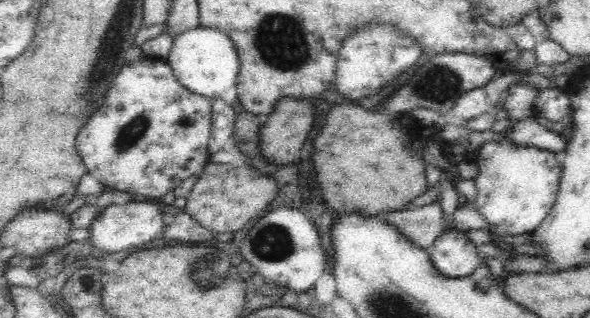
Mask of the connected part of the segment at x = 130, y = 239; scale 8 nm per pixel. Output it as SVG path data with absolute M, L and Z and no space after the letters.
M135 199L126 205L108 205L104 209L99 209L94 214L94 221L86 228L90 230L87 242L90 245L106 251L106 253L116 253L129 247L142 246L151 239L160 237L164 232L165 226L162 223L161 205L156 201Z

